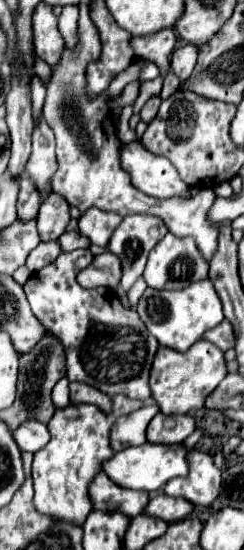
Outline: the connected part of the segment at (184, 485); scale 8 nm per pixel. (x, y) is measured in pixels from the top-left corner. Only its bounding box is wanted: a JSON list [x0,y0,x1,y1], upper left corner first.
[163,450,221,506]

